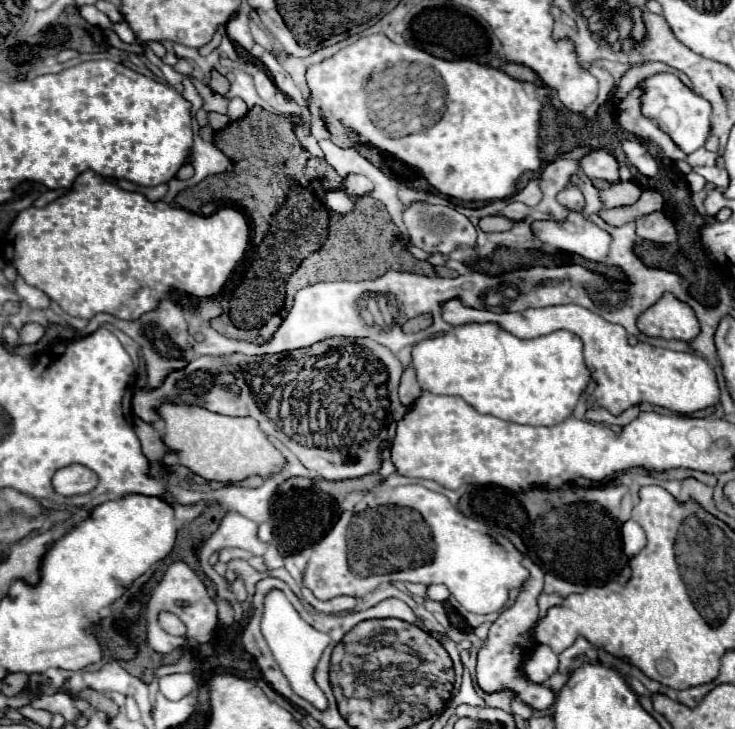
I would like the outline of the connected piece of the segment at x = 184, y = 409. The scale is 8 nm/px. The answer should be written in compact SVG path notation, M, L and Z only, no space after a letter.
M160 404L156 412L164 422L162 442L166 448L176 454L178 464L190 468L204 480L238 482L252 474L270 476L284 464L282 454L268 442L266 434L252 418L222 416L186 404Z

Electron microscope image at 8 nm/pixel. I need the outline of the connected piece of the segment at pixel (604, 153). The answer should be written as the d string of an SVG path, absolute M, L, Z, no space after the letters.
M598 148L586 154L582 158L582 168L590 178L606 178L610 182L618 182L620 162L606 148Z

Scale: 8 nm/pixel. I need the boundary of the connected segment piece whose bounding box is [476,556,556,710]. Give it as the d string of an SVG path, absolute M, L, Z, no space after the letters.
M522 556L522 566L530 572L530 576L526 578L526 582L518 588L518 598L516 602L504 610L498 620L490 626L490 634L488 634L488 640L484 642L482 646L482 652L478 652L476 663L476 682L478 686L485 692L494 692L494 690L502 690L502 688L510 688L514 692L520 694L520 698L530 706L530 708L536 708L536 710L544 710L544 708L550 708L554 704L554 692L550 692L548 688L540 686L540 684L534 684L534 682L528 682L524 676L522 676L522 670L520 670L520 664L522 660L526 658L526 654L534 648L534 642L532 642L532 628L536 626L538 622L538 596L542 592L542 584L544 584L544 572L528 558L528 556Z

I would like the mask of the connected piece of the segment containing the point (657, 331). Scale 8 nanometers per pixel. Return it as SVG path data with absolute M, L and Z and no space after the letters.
M664 292L654 306L640 314L638 328L648 338L684 342L692 342L700 334L700 324L694 310L672 292Z

